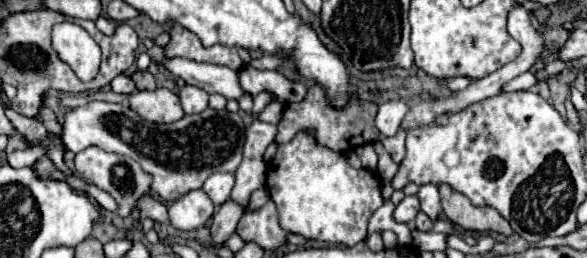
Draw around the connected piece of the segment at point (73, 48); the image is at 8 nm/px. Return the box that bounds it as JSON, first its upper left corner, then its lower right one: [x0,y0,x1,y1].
[52,22,100,82]

